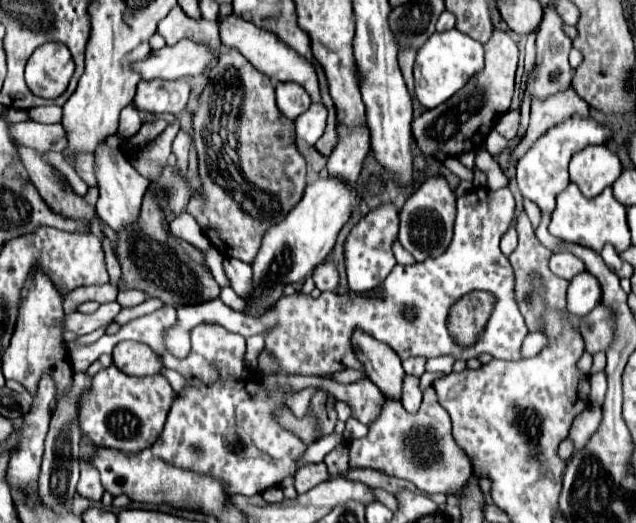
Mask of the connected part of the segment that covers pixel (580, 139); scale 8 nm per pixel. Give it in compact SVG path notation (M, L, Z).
M572 115L558 125L552 125L540 139L534 141L534 145L518 161L516 179L518 179L520 193L532 199L542 211L552 213L556 205L556 195L562 193L570 185L568 163L572 155L588 145L606 145L612 139L612 135L614 135L612 127L600 125L592 117L582 117L582 115Z

